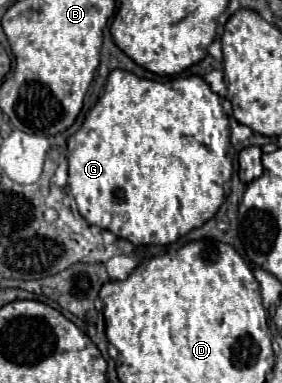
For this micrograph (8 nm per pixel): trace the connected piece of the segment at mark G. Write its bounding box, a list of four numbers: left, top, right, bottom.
[67,69,233,245]

